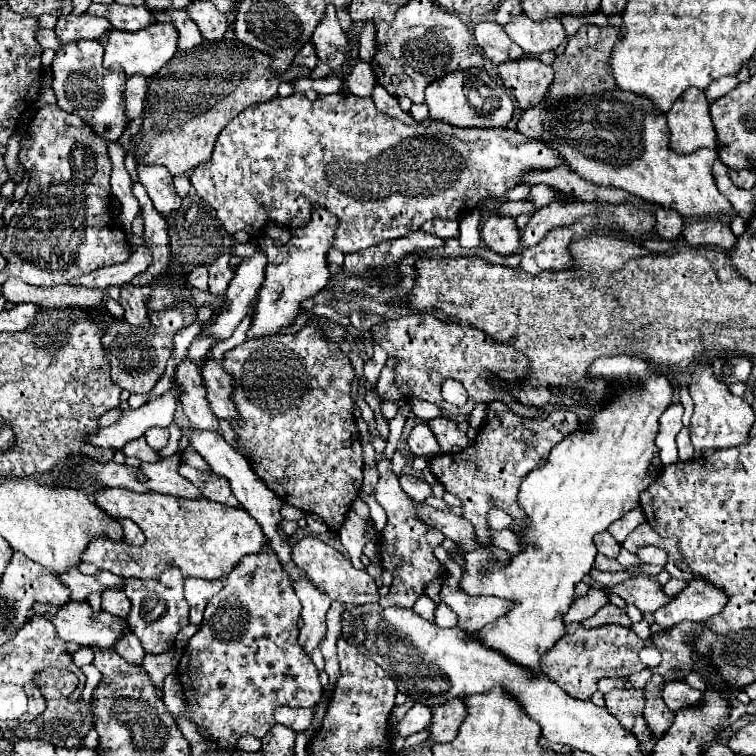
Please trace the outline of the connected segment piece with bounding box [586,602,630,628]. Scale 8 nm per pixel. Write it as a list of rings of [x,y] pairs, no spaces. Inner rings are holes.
[[[606,604],[606,608],[598,610],[590,620],[586,620],[586,628],[602,626],[602,624],[620,624],[620,626],[630,626],[630,618],[626,616],[624,608],[618,608],[614,604]]]

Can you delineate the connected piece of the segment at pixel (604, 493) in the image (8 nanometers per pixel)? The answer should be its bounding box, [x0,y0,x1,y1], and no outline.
[460,354,672,670]

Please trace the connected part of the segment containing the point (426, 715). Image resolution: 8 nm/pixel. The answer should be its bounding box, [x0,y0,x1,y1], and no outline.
[396,702,432,736]

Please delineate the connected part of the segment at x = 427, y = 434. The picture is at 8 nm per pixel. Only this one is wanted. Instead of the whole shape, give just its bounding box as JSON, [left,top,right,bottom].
[408,422,444,456]

